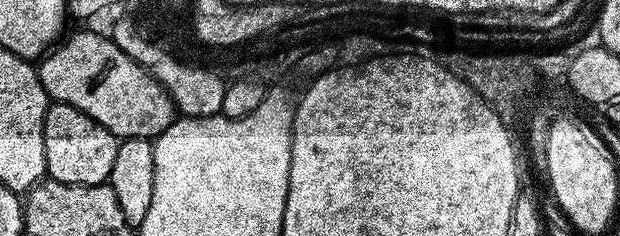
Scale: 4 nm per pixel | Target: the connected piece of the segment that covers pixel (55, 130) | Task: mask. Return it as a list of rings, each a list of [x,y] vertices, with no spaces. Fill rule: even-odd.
[[[50,103],[43,126],[45,170],[48,179],[83,186],[106,183],[111,174],[111,166],[115,166],[118,143],[118,137],[110,134],[87,114],[83,114],[83,110],[70,104]]]

